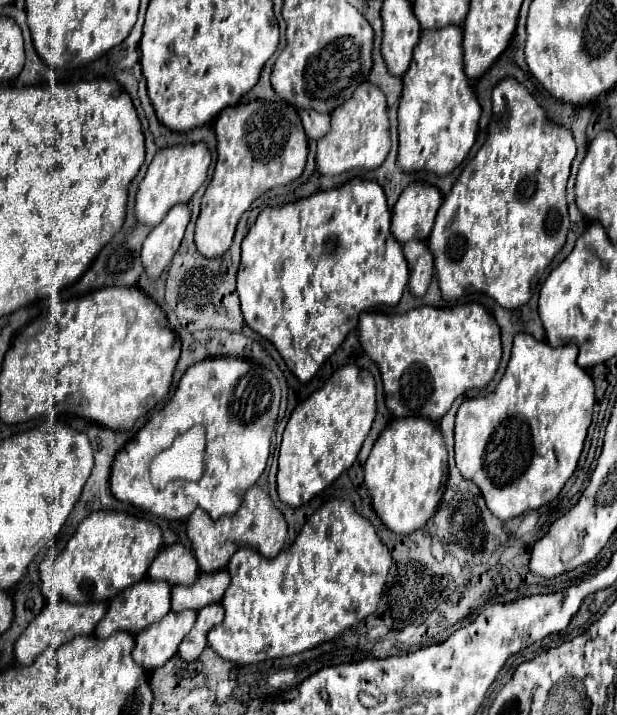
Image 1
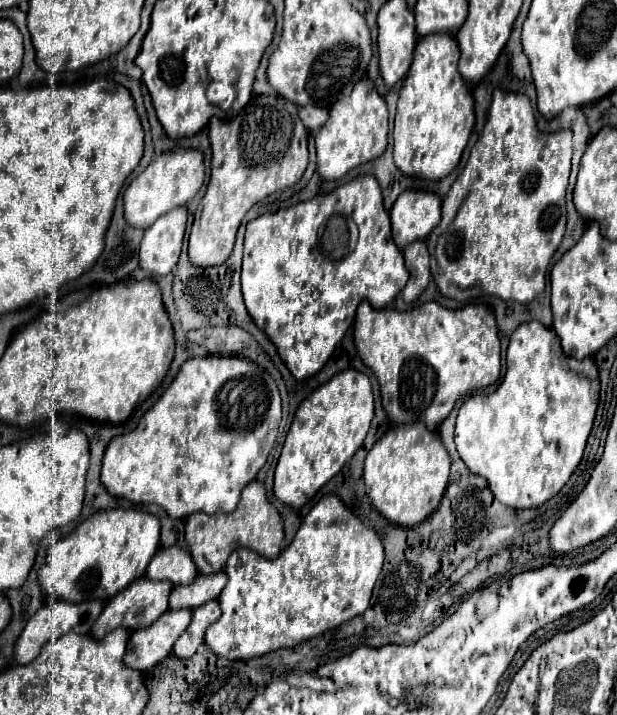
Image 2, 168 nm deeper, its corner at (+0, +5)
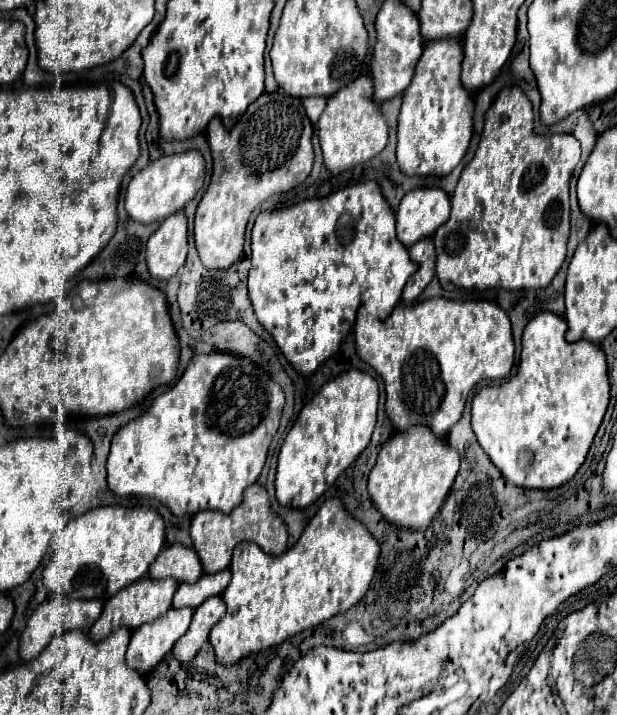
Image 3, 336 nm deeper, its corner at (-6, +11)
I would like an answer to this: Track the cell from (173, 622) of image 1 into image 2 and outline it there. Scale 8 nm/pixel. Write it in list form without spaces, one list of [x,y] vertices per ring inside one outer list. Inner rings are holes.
[[[169,609],[153,625],[133,631],[127,643],[125,665],[137,671],[153,669],[165,655],[171,653],[175,641],[191,623],[191,609]]]

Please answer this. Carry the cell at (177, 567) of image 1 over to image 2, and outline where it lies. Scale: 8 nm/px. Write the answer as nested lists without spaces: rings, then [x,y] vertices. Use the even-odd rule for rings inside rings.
[[[173,545],[167,549],[159,549],[147,567],[147,577],[153,581],[167,579],[171,583],[189,585],[197,577],[197,567],[189,555],[189,551]]]

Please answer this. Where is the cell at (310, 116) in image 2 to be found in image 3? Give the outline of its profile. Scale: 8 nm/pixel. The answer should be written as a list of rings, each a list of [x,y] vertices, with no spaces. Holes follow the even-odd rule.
[[[307,97],[307,99],[303,99],[303,107],[305,107],[307,117],[311,119],[313,125],[315,125],[317,119],[321,117],[325,105],[327,105],[327,99],[325,99],[325,97]]]

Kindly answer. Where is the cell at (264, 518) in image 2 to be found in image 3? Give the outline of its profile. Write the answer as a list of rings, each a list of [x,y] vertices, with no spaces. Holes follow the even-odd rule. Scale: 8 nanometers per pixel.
[[[251,485],[243,493],[243,503],[233,509],[231,513],[219,513],[219,511],[201,511],[193,515],[191,521],[191,541],[193,549],[199,555],[203,563],[205,573],[217,573],[229,567],[233,547],[241,541],[251,541],[259,545],[269,555],[279,555],[287,547],[287,527],[285,523],[273,513],[269,495],[263,485]]]

